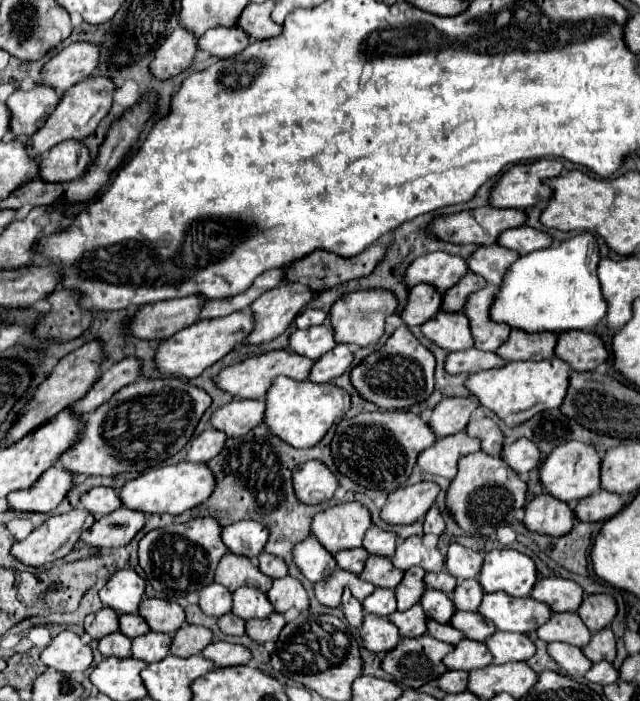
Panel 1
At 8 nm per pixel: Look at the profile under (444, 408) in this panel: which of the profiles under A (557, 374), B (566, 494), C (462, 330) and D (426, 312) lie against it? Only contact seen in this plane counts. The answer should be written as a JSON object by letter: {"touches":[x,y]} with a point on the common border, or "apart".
{"A":{"touches":[475,401]},"B":"apart","C":"apart","D":"apart"}

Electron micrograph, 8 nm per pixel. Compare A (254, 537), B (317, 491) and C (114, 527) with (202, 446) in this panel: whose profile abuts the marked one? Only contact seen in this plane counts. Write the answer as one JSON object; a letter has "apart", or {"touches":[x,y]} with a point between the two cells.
{"A":"apart","B":"apart","C":"apart"}

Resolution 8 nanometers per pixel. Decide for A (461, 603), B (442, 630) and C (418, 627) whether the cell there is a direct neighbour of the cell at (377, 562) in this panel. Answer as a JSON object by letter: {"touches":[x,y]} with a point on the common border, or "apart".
{"A":"apart","B":"apart","C":"apart"}

